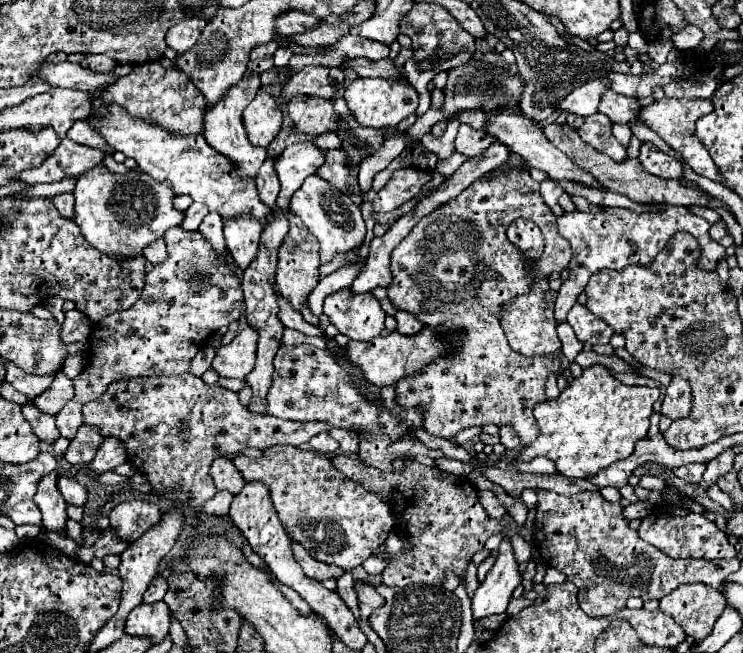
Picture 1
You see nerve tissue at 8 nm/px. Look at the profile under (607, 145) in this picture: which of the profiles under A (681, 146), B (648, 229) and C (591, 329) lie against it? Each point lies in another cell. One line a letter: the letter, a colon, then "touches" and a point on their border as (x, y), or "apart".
A: apart
B: apart
C: apart

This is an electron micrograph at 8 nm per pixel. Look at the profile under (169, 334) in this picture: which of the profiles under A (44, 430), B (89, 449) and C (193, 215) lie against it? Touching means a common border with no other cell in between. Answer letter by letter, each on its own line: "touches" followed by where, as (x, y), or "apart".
A: touches (56, 426)
B: touches (76, 431)
C: touches (187, 229)

